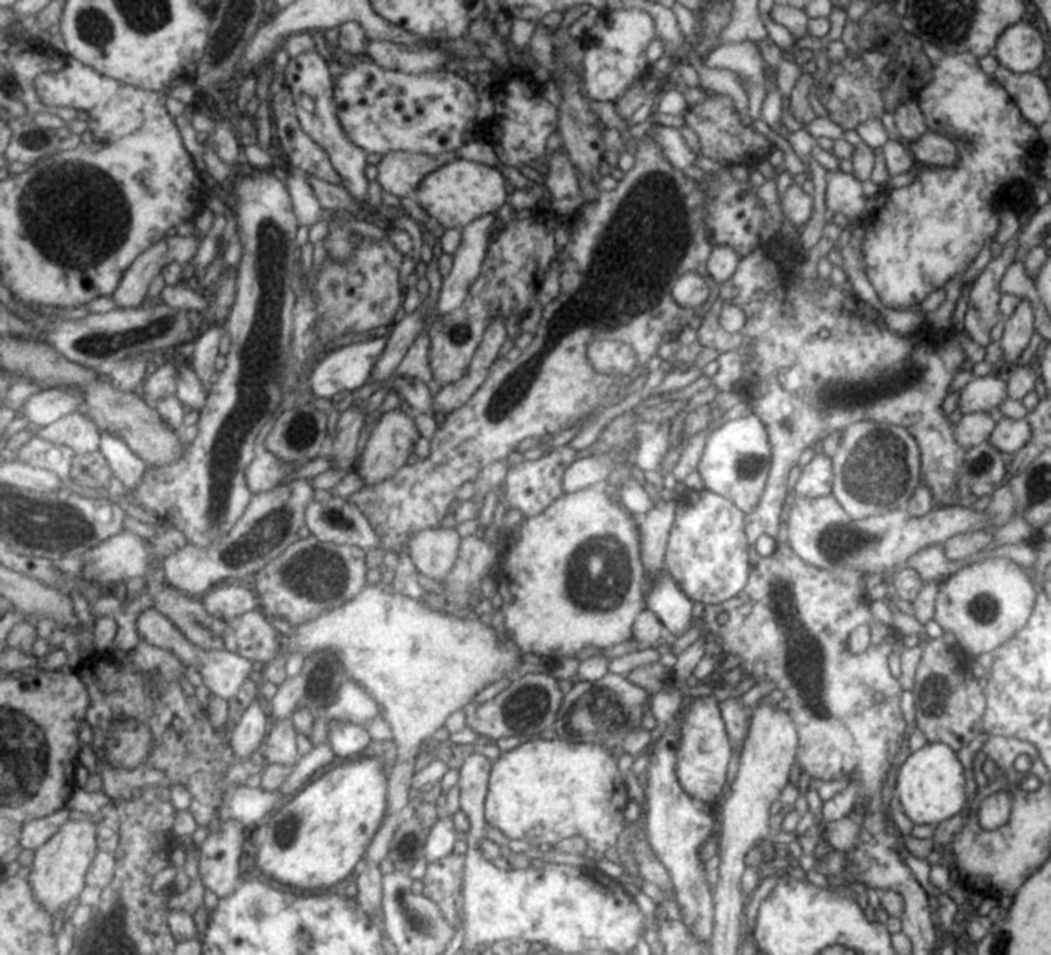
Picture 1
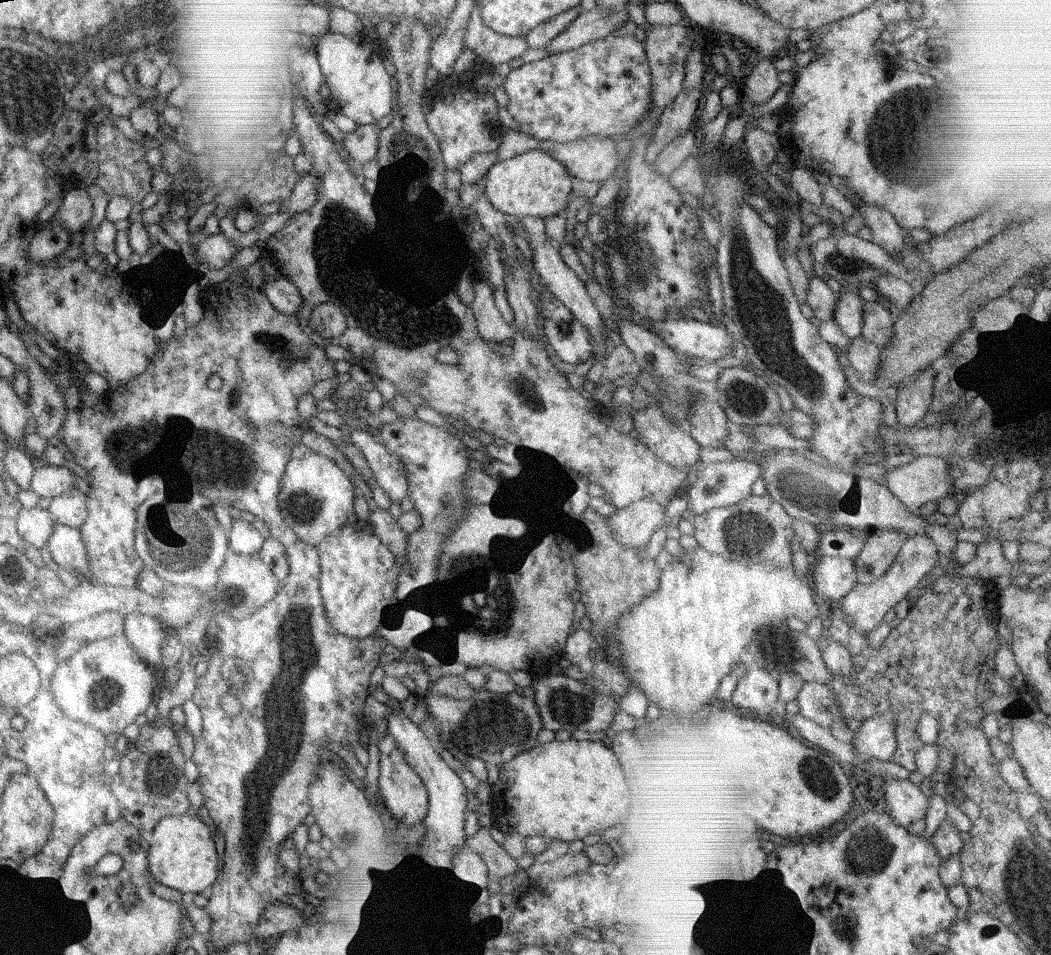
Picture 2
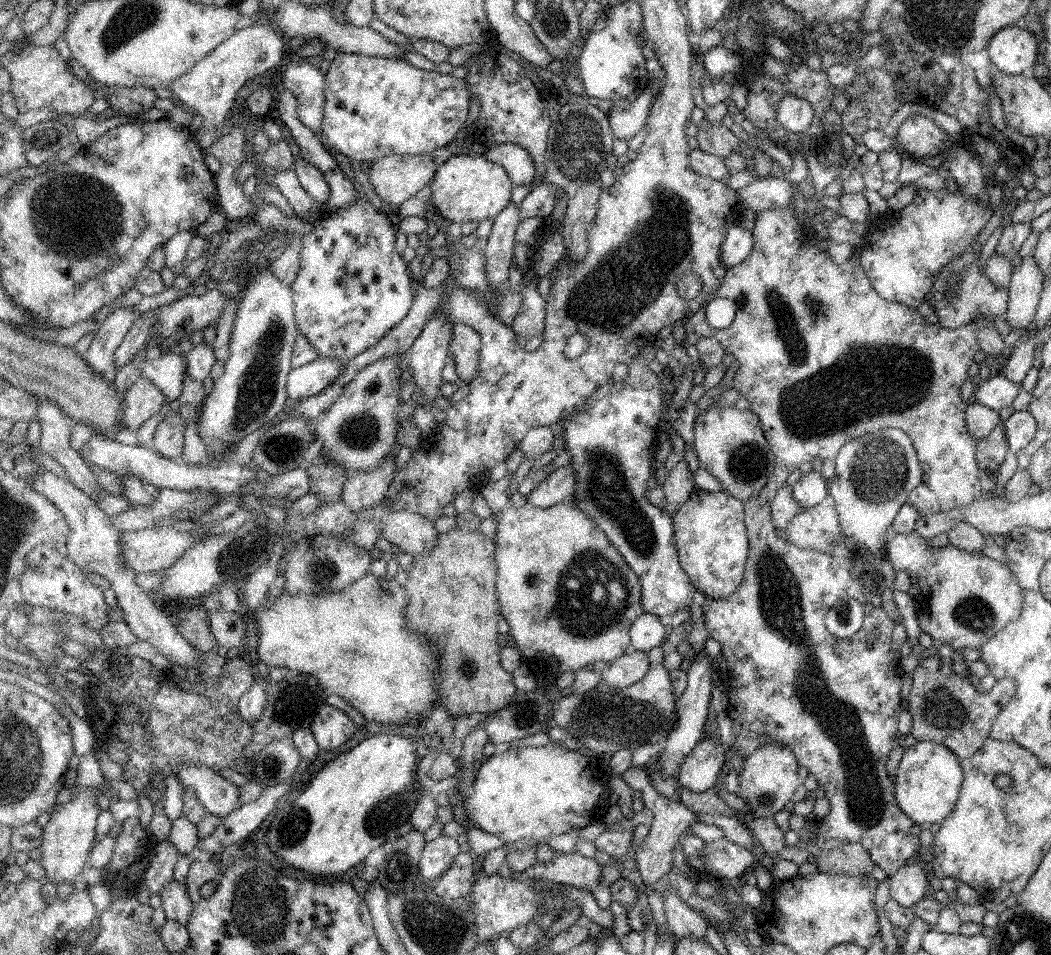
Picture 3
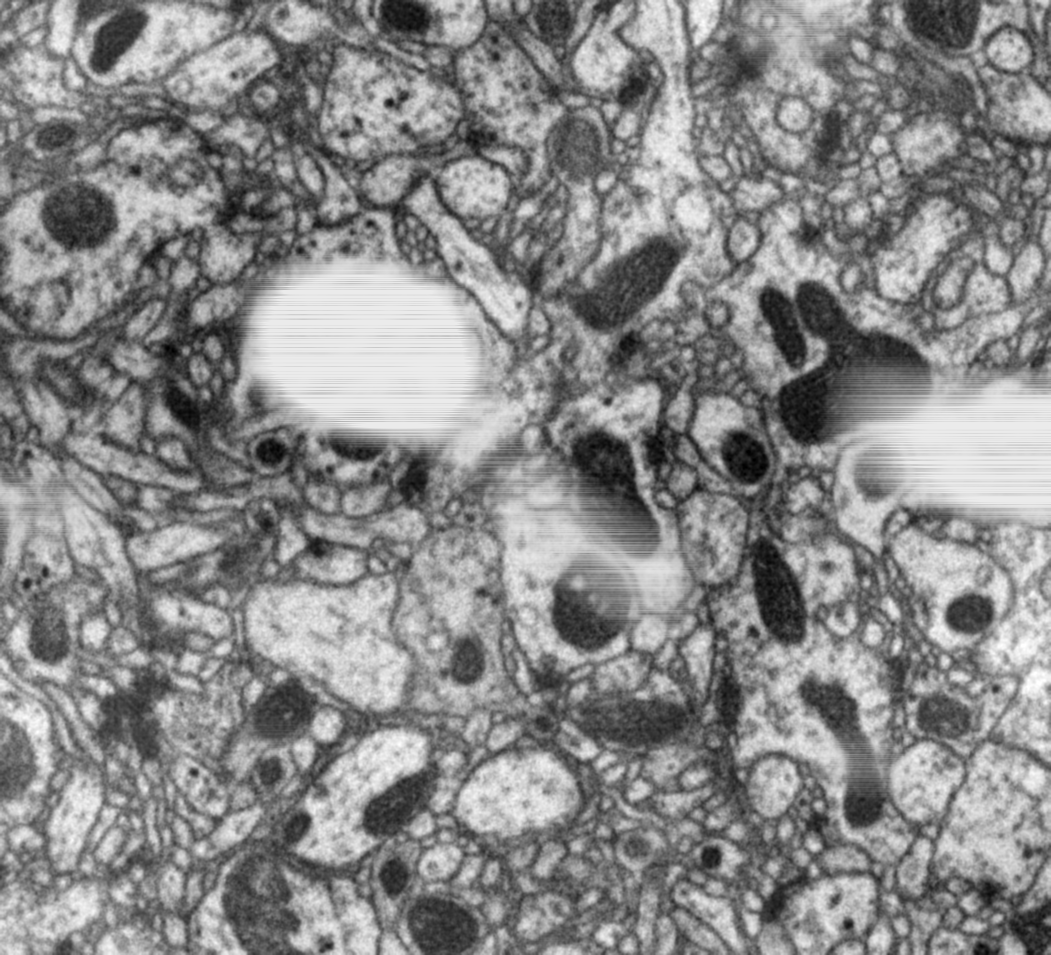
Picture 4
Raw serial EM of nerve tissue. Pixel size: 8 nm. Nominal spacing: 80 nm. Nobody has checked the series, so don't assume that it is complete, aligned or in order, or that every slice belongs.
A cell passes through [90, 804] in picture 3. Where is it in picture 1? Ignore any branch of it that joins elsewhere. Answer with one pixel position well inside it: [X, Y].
[59, 868]

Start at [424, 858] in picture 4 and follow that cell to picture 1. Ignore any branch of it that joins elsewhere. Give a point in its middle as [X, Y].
[439, 843]

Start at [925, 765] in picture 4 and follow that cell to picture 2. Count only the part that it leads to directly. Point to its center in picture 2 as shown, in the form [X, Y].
[183, 852]

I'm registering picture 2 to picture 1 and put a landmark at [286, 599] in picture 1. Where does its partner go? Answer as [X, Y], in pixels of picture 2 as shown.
[783, 552]

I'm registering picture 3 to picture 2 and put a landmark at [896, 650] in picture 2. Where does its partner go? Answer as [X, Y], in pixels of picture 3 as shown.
[193, 716]

